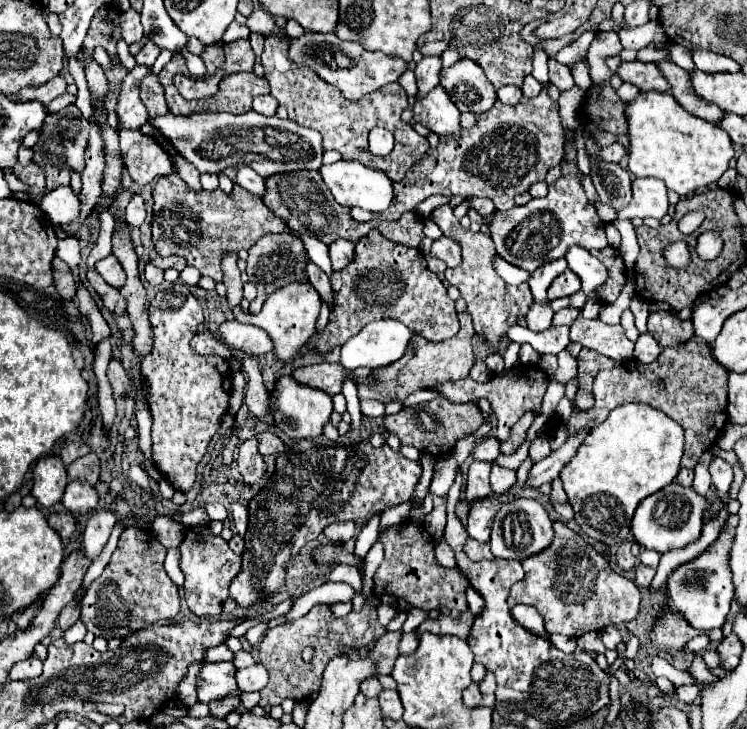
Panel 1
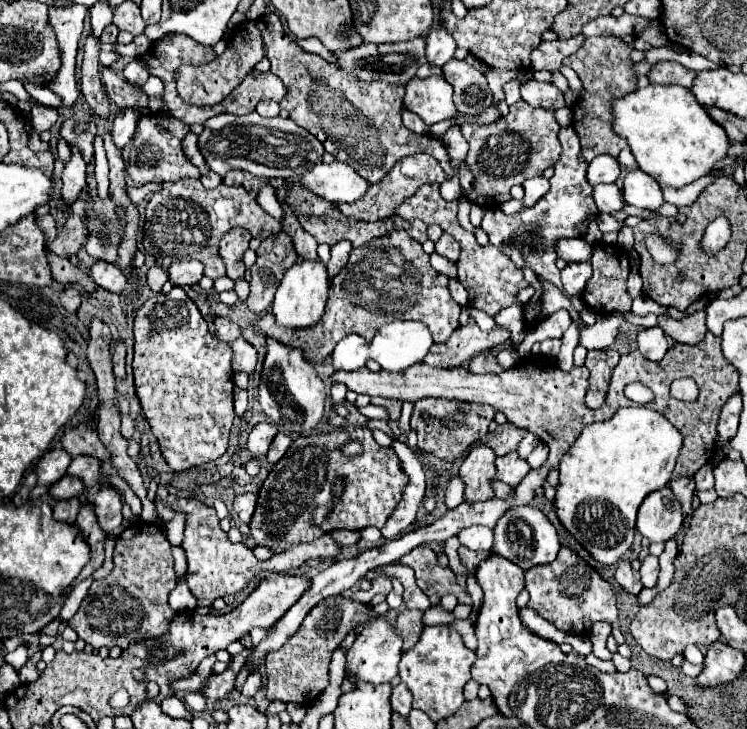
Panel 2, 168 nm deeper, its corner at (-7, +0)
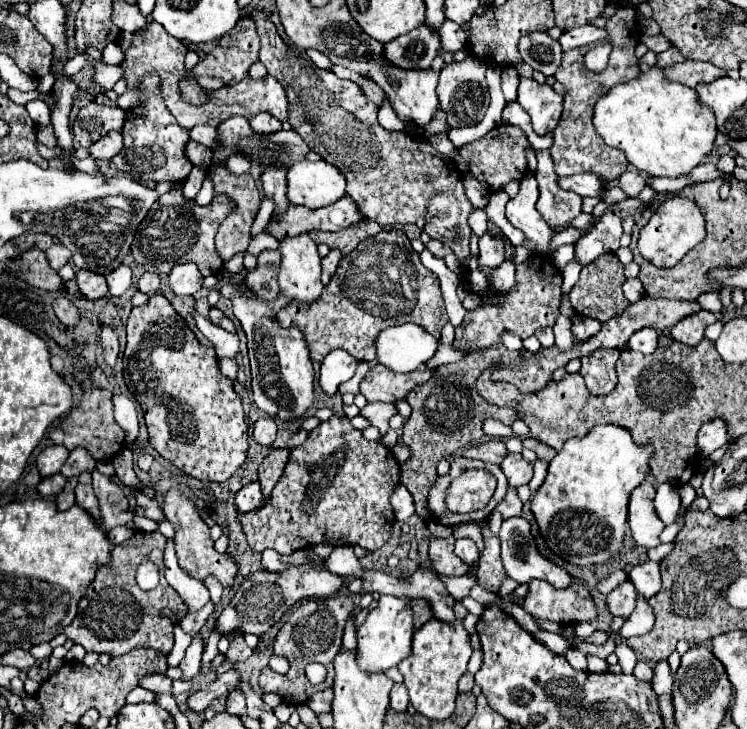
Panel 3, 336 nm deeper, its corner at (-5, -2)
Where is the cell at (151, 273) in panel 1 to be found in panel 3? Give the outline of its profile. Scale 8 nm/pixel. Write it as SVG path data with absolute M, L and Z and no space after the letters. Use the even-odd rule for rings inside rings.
M145 272L141 278L139 278L139 290L145 292L145 294L155 294L159 290L159 276L155 272Z

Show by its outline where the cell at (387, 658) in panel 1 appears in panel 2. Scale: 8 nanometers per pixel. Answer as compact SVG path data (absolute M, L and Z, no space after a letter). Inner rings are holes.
M403 608L395 620L395 626L397 626L399 634L403 636L403 650L409 650L411 646L417 644L421 632L423 632L423 612Z

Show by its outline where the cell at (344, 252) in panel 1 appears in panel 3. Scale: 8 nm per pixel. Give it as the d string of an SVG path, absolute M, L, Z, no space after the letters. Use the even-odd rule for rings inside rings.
M331 250L331 252L323 258L323 262L321 262L321 266L323 266L323 276L321 276L321 280L323 280L323 284L329 284L331 276L335 274L335 270L337 270L337 266L339 266L339 262L341 262L341 258L343 258L343 254L341 254L339 250Z

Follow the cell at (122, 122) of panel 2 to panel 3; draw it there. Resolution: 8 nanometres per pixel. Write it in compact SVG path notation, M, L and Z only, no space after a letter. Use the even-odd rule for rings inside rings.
M109 132L107 136L103 136L101 140L97 140L89 152L95 160L111 160L115 154L119 154L123 148L123 136L121 132Z

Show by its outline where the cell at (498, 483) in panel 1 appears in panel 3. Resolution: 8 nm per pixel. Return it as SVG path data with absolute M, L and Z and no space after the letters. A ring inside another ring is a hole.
M507 454L505 460L501 462L501 470L505 472L509 486L515 488L529 484L529 480L533 478L533 466L521 454Z

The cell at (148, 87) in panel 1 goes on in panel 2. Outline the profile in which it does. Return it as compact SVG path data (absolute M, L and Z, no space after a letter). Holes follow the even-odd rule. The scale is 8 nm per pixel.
M105 66L101 70L101 80L105 84L105 92L111 98L111 102L115 102L121 110L125 108L133 108L133 110L141 110L143 106L147 106L147 94L139 92L139 86L131 86L127 84L123 78L119 78L113 68Z

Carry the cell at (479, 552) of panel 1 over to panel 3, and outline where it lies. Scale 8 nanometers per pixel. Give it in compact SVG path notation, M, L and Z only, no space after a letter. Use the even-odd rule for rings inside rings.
M431 538L429 544L429 556L433 562L433 570L437 574L447 576L465 576L469 572L469 566L453 552L455 538Z

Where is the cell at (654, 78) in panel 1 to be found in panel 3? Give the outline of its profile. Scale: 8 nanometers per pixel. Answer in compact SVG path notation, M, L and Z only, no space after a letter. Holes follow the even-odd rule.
M687 60L687 62L663 68L663 74L671 82L681 82L689 88L695 88L701 82L709 82L709 80L715 80L719 76L725 76L725 70L721 70L713 64L707 64L707 62Z

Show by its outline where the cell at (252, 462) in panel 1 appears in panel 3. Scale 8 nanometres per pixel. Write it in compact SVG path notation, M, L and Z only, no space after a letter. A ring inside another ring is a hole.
M259 418L253 426L253 438L261 446L271 446L275 442L275 434L277 434L277 426L271 418Z

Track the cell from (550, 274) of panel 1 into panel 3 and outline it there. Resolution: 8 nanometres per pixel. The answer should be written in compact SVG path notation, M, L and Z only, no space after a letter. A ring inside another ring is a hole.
M562 245L553 254L553 262L559 270L574 258L574 245Z

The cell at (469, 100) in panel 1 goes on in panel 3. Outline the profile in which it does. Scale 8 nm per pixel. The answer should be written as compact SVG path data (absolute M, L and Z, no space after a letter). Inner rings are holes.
M471 54L463 62L451 62L451 64L443 66L443 70L439 74L437 96L439 96L441 108L447 112L447 122L451 128L473 126L483 120L483 116L489 108L489 90L487 90L485 70L487 70L487 66L481 64L481 60L477 60Z

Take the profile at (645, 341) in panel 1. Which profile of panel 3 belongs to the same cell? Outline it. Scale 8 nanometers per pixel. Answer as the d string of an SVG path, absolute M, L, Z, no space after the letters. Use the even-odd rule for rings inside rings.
M643 328L643 330L637 330L631 340L629 340L629 348L641 352L641 354L653 354L659 346L659 334L651 328Z

